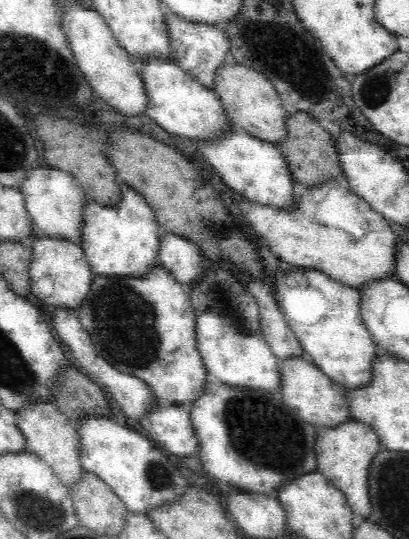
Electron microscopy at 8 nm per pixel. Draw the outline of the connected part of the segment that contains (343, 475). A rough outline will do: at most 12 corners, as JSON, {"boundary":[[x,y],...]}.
{"boundary":[[345,421],[317,434],[316,471],[369,520],[376,432]]}

